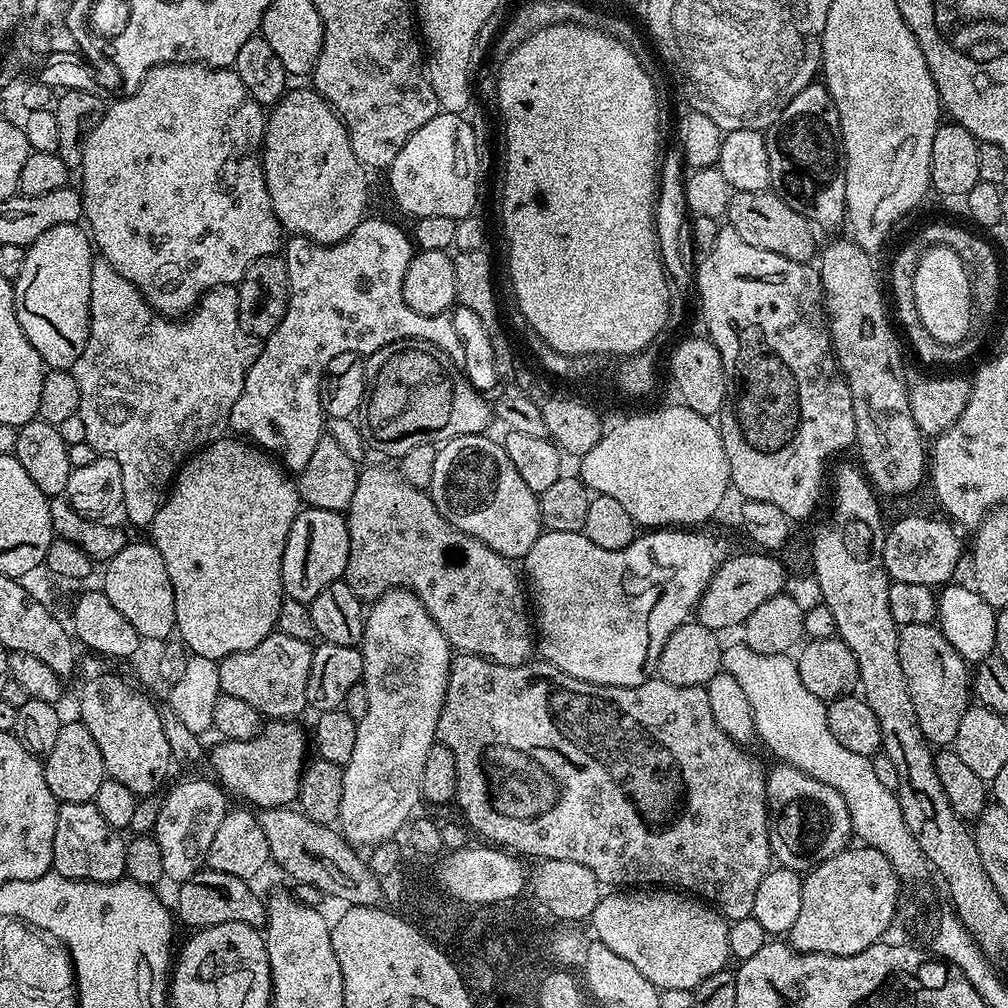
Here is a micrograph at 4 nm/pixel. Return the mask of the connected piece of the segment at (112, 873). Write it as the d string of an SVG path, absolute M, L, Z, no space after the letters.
M61 803L54 834L53 871L71 880L110 882L125 873L126 845L117 829L109 826L95 803Z

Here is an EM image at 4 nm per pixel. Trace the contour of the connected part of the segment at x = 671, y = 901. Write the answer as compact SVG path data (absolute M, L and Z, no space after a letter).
M678 890L674 896L640 896L636 891L636 900L624 900L624 958L640 956L638 971L646 974L646 978L650 978L653 986L659 989L682 987L693 990L704 979L725 971L727 964L724 963L730 960L729 921L715 907L691 894L688 899L680 900L683 894Z

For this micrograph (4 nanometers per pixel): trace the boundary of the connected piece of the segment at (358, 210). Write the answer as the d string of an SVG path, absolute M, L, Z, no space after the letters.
M293 87L267 113L264 126L262 163L266 190L274 206L281 229L292 236L304 236L315 244L337 244L344 240L366 218L368 208L368 180L363 164L354 158L348 131L336 111L316 92L315 88Z

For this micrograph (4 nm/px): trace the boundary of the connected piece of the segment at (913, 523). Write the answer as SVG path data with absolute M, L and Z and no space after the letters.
M908 516L887 529L883 544L883 564L891 581L938 588L953 579L952 574L960 560L960 540L955 532L957 529L947 519L944 520Z

